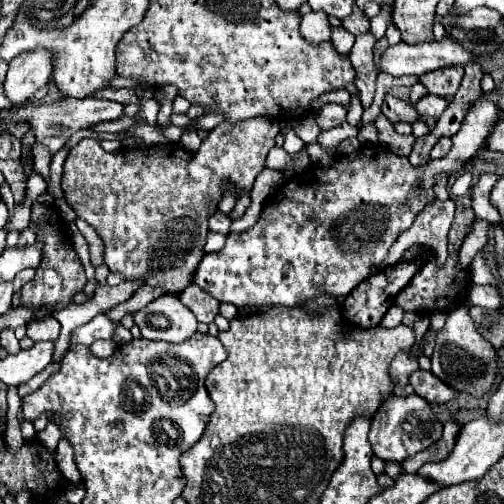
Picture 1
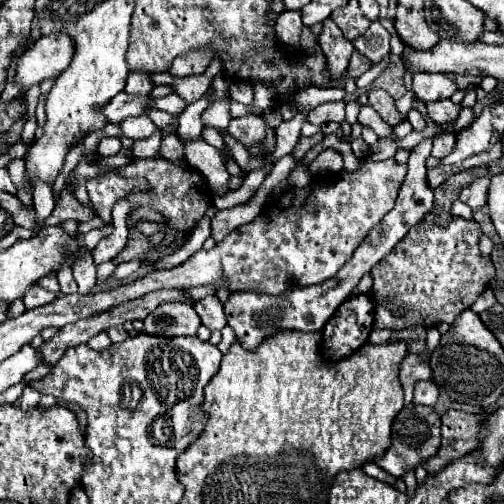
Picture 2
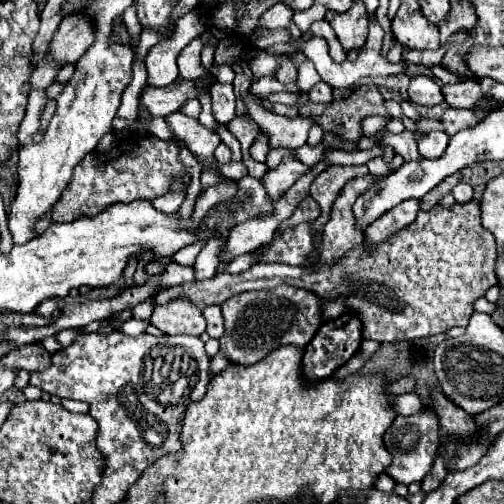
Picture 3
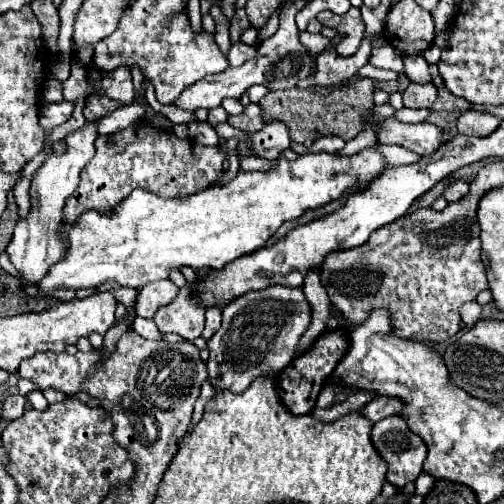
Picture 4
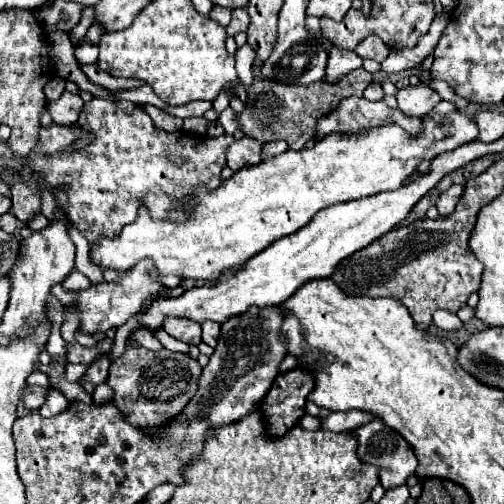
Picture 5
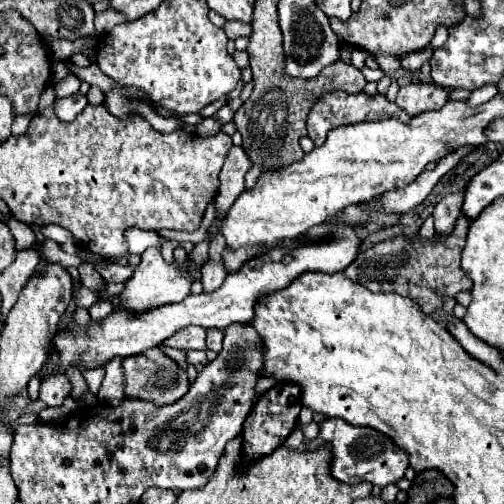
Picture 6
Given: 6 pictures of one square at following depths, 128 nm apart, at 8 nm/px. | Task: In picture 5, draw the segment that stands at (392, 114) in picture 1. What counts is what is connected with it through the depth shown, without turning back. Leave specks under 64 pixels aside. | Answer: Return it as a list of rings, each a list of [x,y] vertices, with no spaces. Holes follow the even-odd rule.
[[[364,68],[352,70],[338,84],[326,84],[324,80],[320,80],[310,86],[286,86],[286,84],[276,84],[258,78],[254,80],[244,112],[238,116],[240,128],[246,136],[254,136],[258,142],[286,140],[292,150],[302,150],[304,144],[314,138],[318,118],[336,110],[342,98],[362,96],[370,82],[372,82],[372,74],[366,72]]]

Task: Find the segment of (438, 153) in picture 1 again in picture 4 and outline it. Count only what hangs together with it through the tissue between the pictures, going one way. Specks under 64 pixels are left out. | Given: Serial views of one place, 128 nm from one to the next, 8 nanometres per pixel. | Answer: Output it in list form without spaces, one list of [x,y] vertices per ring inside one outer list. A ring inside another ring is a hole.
[[[394,116],[384,120],[378,128],[378,142],[380,144],[400,144],[418,156],[430,156],[436,152],[440,144],[442,130],[430,122],[420,124],[402,124]]]

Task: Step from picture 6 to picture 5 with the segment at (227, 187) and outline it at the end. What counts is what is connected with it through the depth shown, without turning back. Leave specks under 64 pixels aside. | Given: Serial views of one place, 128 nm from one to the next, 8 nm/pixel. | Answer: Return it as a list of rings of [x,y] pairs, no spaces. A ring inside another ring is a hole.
[[[242,136],[240,140],[234,140],[232,146],[228,148],[228,162],[226,164],[232,170],[238,170],[240,166],[246,166],[246,164],[258,164],[262,148],[264,148],[264,144],[260,144],[258,140]]]

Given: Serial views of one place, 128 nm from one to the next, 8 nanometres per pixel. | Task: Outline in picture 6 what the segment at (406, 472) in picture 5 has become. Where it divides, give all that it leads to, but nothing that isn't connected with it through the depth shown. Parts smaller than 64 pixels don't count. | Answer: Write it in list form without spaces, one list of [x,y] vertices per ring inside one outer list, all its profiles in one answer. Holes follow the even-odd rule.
[[[326,418],[322,422],[322,430],[320,436],[312,442],[308,442],[308,448],[316,448],[322,442],[330,442],[332,444],[332,476],[340,482],[346,484],[358,484],[358,482],[372,482],[374,486],[388,486],[388,484],[396,484],[398,480],[404,478],[404,472],[408,468],[408,452],[404,452],[402,448],[398,448],[396,444],[392,444],[392,440],[388,440],[388,436],[384,436],[382,432],[376,432],[374,428],[360,428],[360,426],[352,426],[346,420],[340,418]]]

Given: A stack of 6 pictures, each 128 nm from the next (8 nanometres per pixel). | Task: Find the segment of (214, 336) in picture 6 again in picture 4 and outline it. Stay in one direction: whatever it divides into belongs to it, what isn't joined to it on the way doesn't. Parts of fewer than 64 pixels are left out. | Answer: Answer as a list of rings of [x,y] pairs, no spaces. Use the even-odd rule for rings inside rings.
[[[208,308],[206,310],[206,328],[204,328],[202,336],[206,340],[210,340],[212,334],[220,328],[220,324],[222,324],[222,310],[220,308]]]

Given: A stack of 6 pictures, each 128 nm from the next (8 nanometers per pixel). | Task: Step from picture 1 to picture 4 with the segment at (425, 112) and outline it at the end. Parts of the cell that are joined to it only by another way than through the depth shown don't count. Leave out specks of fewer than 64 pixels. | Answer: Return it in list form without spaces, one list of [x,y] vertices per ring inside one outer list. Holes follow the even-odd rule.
[[[466,110],[458,116],[458,132],[466,136],[488,136],[496,130],[500,120],[490,114],[480,114],[474,110]]]

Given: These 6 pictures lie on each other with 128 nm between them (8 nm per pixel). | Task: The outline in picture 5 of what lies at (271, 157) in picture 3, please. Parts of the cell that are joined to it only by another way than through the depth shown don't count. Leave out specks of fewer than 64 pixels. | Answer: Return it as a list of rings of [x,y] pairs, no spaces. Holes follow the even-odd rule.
[[[98,64],[82,66],[82,72],[90,78],[90,82],[94,82],[94,84],[98,84],[98,86],[102,86],[102,88],[108,88],[108,90],[134,90],[134,88],[144,86],[144,82],[142,82],[142,80],[110,76],[110,74],[102,72],[102,70],[98,68]]]

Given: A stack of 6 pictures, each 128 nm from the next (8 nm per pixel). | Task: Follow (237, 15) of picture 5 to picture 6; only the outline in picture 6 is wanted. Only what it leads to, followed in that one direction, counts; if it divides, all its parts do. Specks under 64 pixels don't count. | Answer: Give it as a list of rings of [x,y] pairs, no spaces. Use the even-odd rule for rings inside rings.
[[[228,20],[226,24],[224,24],[224,32],[226,32],[226,36],[230,38],[230,40],[236,40],[236,38],[240,38],[240,36],[250,36],[250,24],[240,24],[238,20]]]

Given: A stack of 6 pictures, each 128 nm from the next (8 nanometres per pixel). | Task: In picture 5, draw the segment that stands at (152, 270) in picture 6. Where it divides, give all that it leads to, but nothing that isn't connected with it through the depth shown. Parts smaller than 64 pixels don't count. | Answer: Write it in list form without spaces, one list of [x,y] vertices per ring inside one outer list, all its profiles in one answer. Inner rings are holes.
[[[144,260],[140,264],[136,264],[134,268],[126,270],[126,272],[120,272],[118,278],[114,282],[100,282],[100,284],[94,284],[86,290],[78,290],[76,292],[76,302],[72,306],[64,306],[62,308],[62,314],[64,318],[68,314],[76,314],[80,324],[78,324],[78,330],[76,332],[82,332],[82,334],[96,334],[96,332],[106,332],[110,328],[118,328],[122,326],[132,314],[136,314],[142,306],[142,302],[150,296],[156,296],[164,290],[162,284],[158,284],[156,280],[152,280],[148,276],[148,272],[152,270],[152,262],[150,260]]]

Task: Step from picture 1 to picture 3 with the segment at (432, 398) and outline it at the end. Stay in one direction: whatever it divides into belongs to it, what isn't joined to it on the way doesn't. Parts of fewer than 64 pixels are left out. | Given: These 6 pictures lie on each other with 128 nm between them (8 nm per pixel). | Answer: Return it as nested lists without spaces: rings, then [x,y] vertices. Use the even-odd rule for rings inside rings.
[[[408,392],[408,394],[400,394],[394,400],[394,408],[398,414],[402,416],[410,416],[410,414],[418,414],[420,410],[426,408],[426,402],[422,400],[420,394],[416,392]]]

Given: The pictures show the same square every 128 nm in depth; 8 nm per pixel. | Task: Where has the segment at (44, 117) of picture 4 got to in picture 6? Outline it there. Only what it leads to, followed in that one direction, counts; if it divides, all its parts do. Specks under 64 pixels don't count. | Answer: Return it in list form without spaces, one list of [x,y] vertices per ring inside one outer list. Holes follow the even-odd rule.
[[[74,94],[74,96],[68,96],[68,98],[60,98],[56,100],[54,104],[54,110],[56,110],[56,116],[62,120],[62,122],[72,122],[86,106],[86,96],[82,94]]]

